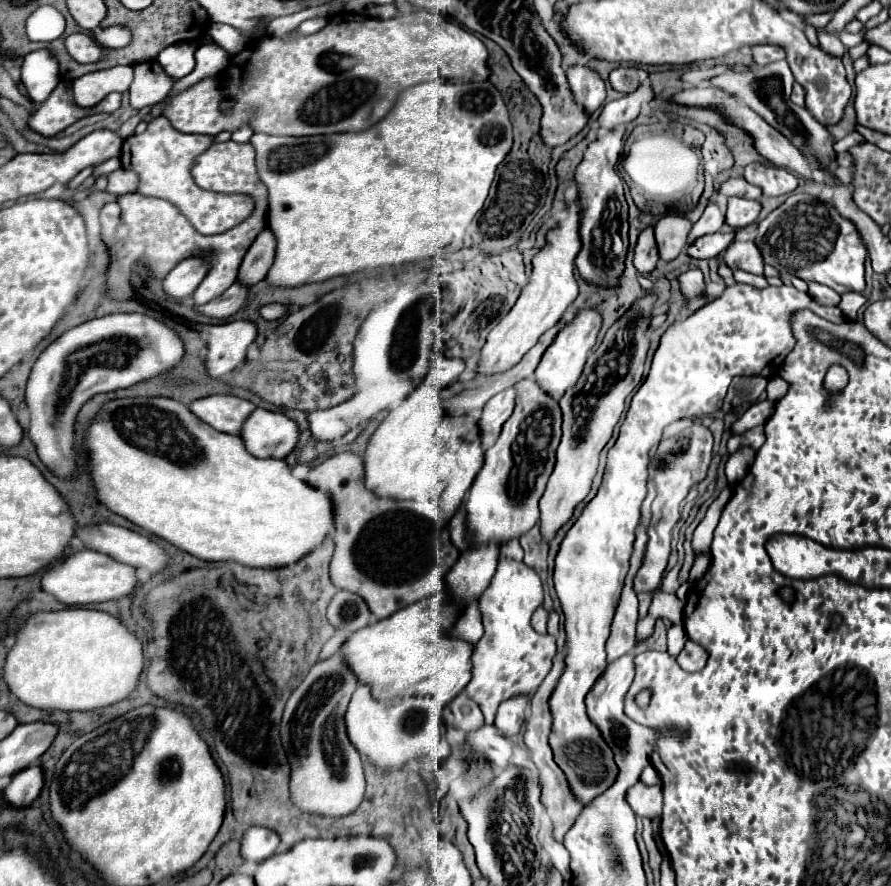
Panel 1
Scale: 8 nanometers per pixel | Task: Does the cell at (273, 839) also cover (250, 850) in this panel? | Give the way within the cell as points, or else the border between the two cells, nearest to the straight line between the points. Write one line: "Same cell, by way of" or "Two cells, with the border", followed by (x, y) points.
Same cell, by way of (263, 848)

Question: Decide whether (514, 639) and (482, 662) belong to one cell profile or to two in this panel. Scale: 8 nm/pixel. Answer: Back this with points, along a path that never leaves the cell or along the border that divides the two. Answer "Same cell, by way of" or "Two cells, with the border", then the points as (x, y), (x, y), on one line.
Same cell, by way of (498, 651)

